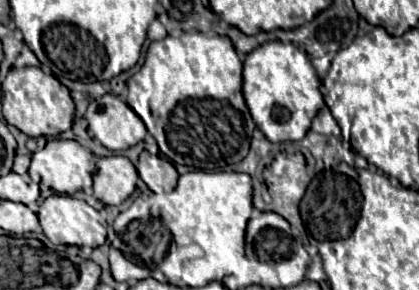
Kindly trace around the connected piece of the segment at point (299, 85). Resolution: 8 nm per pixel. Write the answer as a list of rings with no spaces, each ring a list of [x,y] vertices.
[[[269,41],[251,51],[243,63],[243,95],[253,121],[273,143],[299,141],[311,127],[311,119],[325,107],[319,77],[305,51],[293,43]]]

